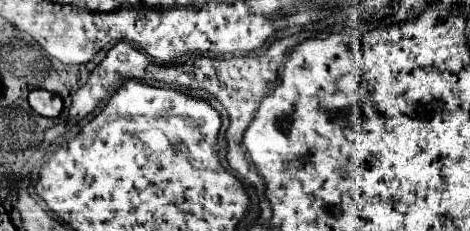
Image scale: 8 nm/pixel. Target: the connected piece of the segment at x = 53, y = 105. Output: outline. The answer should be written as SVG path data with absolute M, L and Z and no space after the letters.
M44 89L32 91L28 95L28 103L42 117L58 117L60 111L62 111L62 99L60 99L60 95L44 91Z

